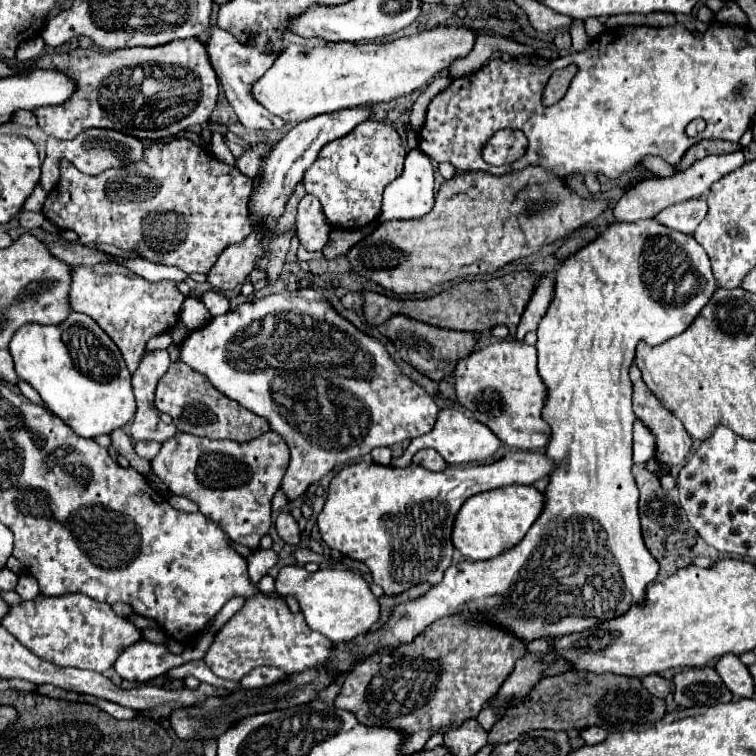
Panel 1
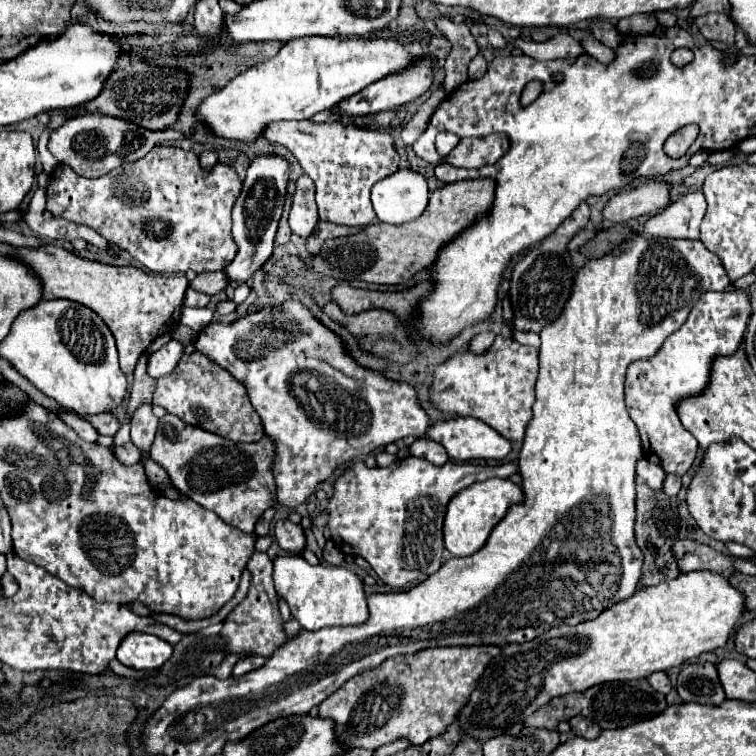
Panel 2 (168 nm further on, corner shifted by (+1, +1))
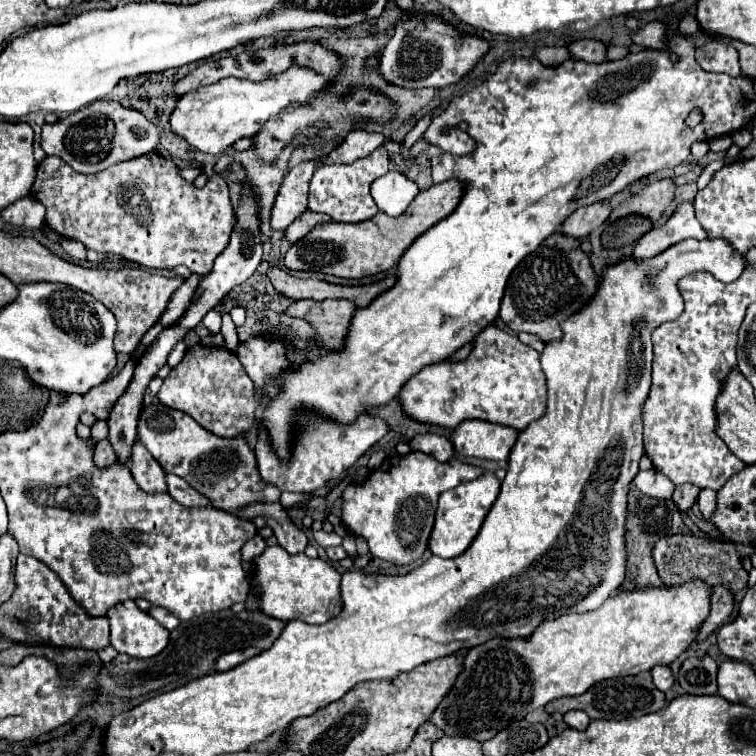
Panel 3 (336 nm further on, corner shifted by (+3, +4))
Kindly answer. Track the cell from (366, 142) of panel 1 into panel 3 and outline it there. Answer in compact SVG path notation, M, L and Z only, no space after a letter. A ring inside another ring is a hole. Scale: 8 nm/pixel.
M379 146L375 152L371 152L365 158L355 160L353 164L331 164L331 166L317 166L315 174L311 178L311 190L309 190L309 210L321 212L331 216L335 222L365 222L371 220L379 212L375 206L369 186L375 178L381 174L387 174L389 170L389 156L383 146Z

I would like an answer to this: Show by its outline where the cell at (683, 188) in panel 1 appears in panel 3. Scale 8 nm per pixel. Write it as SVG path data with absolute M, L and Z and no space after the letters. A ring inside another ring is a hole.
M591 204L591 206L583 206L579 210L575 210L575 214L571 214L571 218L567 218L561 226L561 232L573 236L573 238L581 238L591 234L595 228L599 228L611 214L611 206L607 204Z

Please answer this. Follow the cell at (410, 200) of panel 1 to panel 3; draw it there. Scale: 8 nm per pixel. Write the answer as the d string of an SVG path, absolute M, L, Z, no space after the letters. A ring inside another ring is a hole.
M387 172L371 184L371 196L377 208L393 218L401 216L411 206L417 194L417 184L401 172Z

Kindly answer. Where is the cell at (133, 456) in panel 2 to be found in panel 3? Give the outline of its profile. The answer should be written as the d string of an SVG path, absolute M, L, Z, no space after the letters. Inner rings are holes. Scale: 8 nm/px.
M99 440L95 444L95 464L99 464L99 468L105 468L105 466L111 466L113 462L117 462L119 456L117 452L113 450L111 442L107 440Z

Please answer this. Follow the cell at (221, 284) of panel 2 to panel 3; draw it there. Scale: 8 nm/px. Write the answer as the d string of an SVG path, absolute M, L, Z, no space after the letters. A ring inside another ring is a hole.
M191 274L191 276L183 282L183 286L171 296L173 300L171 300L169 306L167 306L167 312L163 312L163 316L159 318L161 324L169 324L171 320L177 320L177 318L189 308L191 300L193 300L193 294L195 294L197 288L199 288L199 282L201 282L201 278L195 276L195 274Z

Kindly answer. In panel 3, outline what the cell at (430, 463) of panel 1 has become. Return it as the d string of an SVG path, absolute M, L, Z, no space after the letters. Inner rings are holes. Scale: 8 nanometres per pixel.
M417 434L411 442L409 442L411 450L419 450L423 454L429 454L433 456L435 460L439 462L447 462L453 458L455 450L453 450L453 444L449 442L449 438L441 436L441 434Z

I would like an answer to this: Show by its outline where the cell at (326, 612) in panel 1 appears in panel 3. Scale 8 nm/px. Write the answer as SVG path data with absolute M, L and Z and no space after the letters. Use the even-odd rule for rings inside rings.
M269 546L255 560L255 584L261 590L261 610L283 622L303 620L307 624L325 624L339 616L341 600L341 574L325 560L307 558L305 554L289 554L281 546Z

